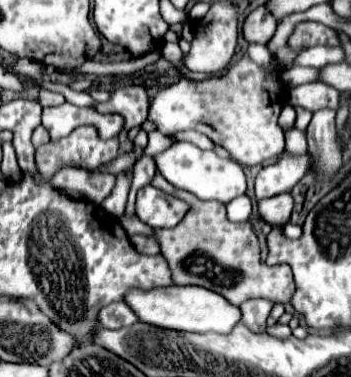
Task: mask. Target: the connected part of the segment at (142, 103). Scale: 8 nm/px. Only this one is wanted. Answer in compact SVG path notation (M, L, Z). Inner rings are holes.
M119 85L111 91L111 99L107 103L97 105L99 113L119 113L125 119L123 129L129 131L133 127L141 127L147 119L149 103L147 91L139 85Z

